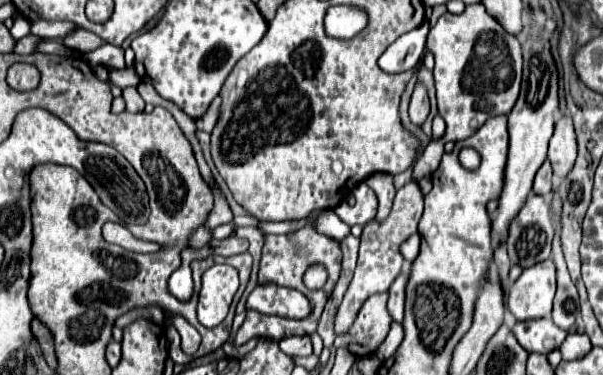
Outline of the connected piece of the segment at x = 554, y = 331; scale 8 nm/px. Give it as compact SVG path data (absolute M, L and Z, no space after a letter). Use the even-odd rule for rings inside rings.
M536 319L524 323L516 321L512 333L528 353L544 353L544 355L556 351L568 335L552 319Z

